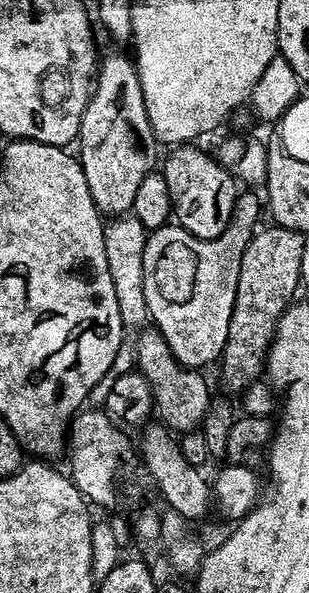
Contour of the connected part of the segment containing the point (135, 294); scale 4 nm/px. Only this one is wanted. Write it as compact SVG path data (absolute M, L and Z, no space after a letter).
M132 216L116 217L105 227L104 250L107 253L107 266L111 273L111 280L115 285L115 296L119 303L122 327L119 353L115 354L115 360L107 374L110 381L136 369L138 338L149 320L146 310L146 295L143 294L142 272L143 250L145 249L147 236L148 233L145 227Z

